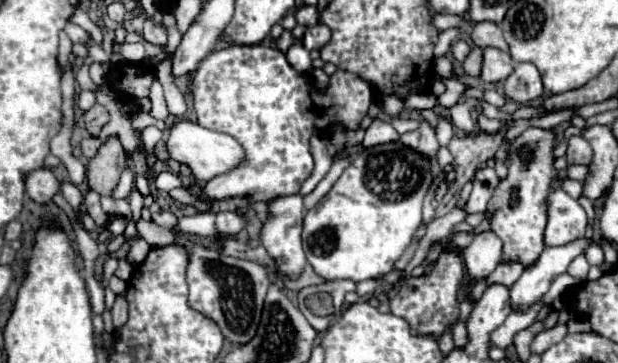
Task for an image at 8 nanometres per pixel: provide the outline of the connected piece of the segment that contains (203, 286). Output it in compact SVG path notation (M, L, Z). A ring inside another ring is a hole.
M139 219L137 233L153 247L153 245L169 245L169 243L181 243L189 249L189 267L187 267L187 283L189 283L189 303L199 313L211 317L223 331L223 335L233 343L247 343L259 325L263 299L267 295L267 287L271 285L269 273L263 265L255 261L235 259L221 255L215 249L203 247L199 243L179 239L169 229L159 227L151 221Z

